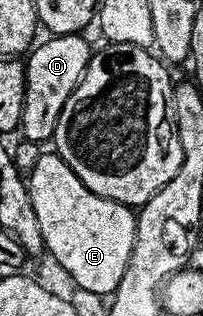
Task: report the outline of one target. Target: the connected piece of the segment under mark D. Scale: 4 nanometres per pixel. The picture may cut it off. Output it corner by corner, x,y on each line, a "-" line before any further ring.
82,34
51,35
46,38
50,40
44,41
42,45
39,43
25,57
26,85
20,125
21,139
46,142
53,137
56,122
60,118
60,110
64,110
64,102
68,102
72,90
82,80
82,75
86,73
86,67
92,55
92,47
90,48
89,42
84,37
85,35

